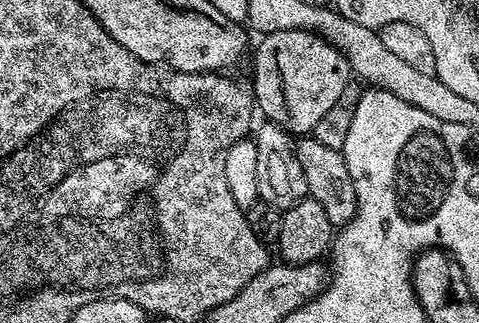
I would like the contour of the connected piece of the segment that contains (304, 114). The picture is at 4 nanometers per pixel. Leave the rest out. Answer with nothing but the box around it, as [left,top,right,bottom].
[253,30,353,136]

